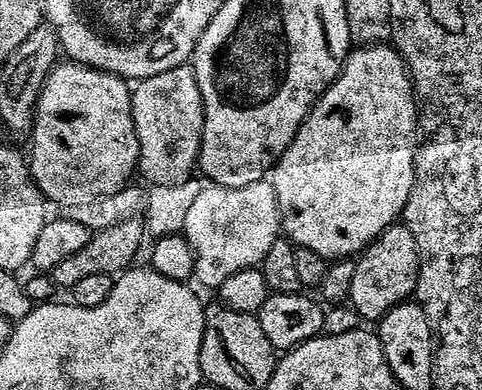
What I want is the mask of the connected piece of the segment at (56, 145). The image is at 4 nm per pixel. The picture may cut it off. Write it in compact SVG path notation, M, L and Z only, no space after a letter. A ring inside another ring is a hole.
M69 60L59 61L50 67L48 76L42 85L42 91L38 97L37 104L34 105L34 121L32 129L29 131L30 137L30 154L28 150L28 165L30 174L34 177L34 182L42 189L43 194L51 203L59 202L62 208L72 204L84 204L88 200L93 200L95 196L112 196L120 187L127 185L131 181L130 177L135 177L136 167L138 165L138 141L136 140L136 128L132 120L132 104L130 103L131 87L127 79L122 78L119 74L109 74L103 70L97 70L91 66L81 66L79 62Z

